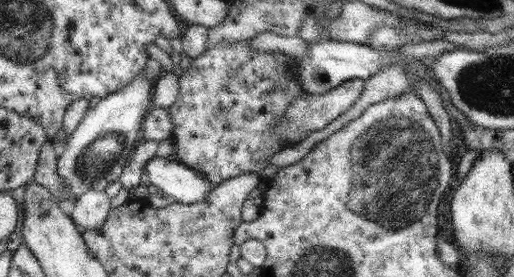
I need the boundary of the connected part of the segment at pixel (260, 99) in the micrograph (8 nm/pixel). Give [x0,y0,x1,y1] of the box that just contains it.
[168,39,309,186]

